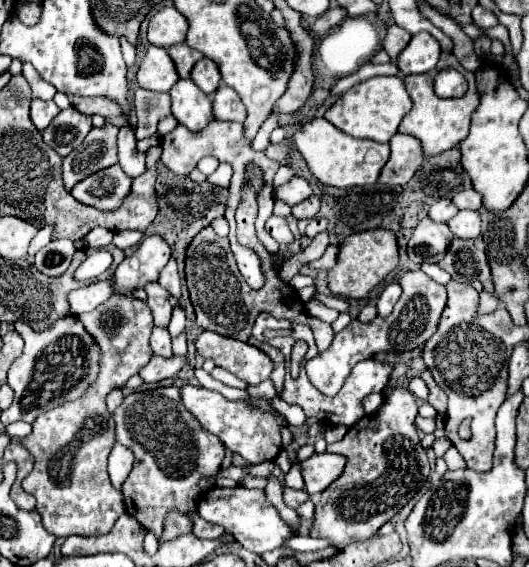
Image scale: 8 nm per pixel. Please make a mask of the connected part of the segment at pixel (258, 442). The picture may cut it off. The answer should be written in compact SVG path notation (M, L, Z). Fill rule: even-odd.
M266 380L264 384L250 386L248 396L254 404L246 402L230 402L222 394L214 390L206 390L200 386L184 386L180 388L182 400L188 406L194 416L198 416L198 422L212 434L216 434L226 448L230 448L234 454L240 454L250 464L260 464L266 460L274 460L278 452L282 450L282 436L280 430L286 428L286 420L276 412L276 408L270 404L270 400L276 396L276 388L272 380Z

